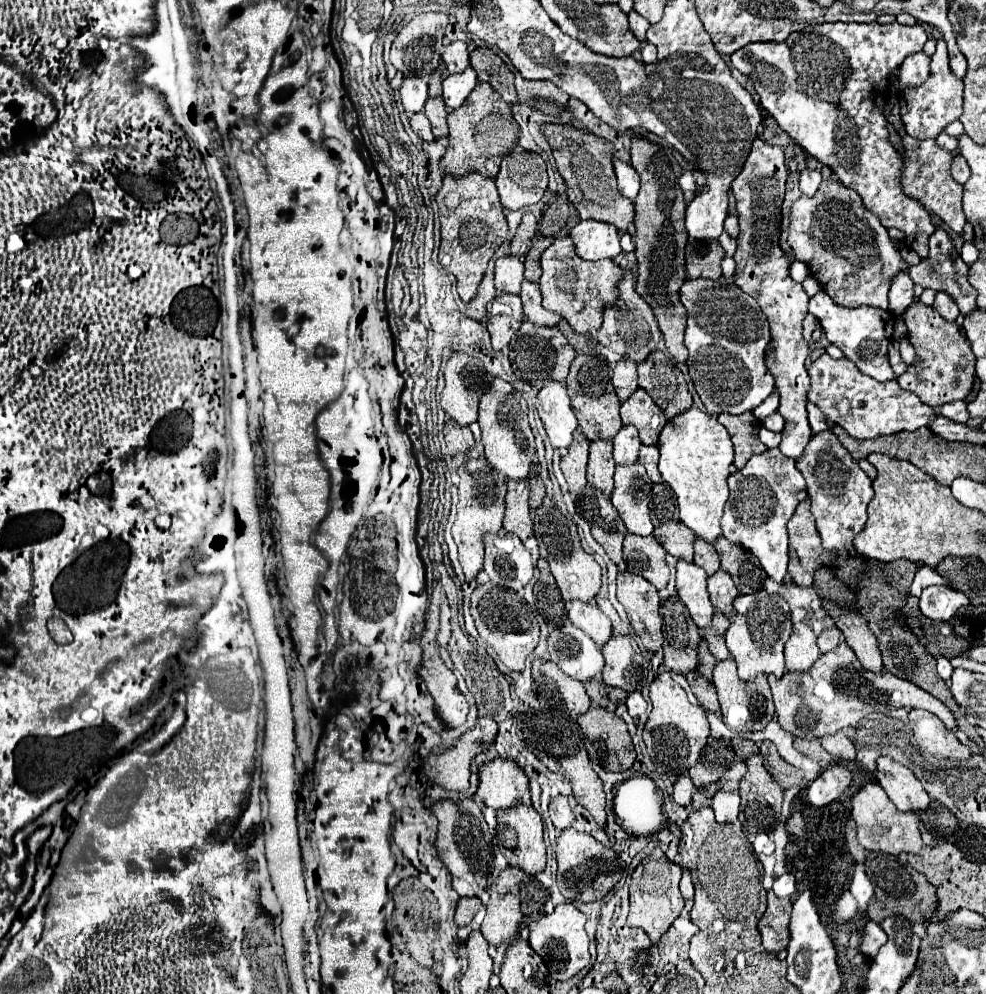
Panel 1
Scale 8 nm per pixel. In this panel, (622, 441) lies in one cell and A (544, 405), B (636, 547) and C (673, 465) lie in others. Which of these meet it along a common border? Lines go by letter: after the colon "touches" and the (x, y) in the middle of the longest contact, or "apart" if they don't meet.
A: apart
B: apart
C: apart

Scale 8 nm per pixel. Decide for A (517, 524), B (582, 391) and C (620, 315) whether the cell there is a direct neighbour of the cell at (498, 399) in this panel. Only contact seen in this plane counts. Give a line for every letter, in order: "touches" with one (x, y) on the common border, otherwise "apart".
A: touches (516, 480)
B: apart
C: apart

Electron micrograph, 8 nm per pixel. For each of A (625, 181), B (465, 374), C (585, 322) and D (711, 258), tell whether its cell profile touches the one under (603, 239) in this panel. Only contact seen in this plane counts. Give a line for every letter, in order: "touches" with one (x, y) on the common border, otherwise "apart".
A: apart
B: apart
C: touches (584, 258)
D: apart

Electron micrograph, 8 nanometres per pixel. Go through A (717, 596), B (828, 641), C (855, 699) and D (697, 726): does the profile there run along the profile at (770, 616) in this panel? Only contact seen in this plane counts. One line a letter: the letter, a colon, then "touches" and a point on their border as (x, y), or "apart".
A: touches (733, 607)
B: apart
C: touches (776, 676)
D: apart

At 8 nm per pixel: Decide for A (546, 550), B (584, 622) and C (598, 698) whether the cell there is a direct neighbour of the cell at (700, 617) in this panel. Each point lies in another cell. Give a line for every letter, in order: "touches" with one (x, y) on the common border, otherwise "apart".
A: apart
B: apart
C: apart

